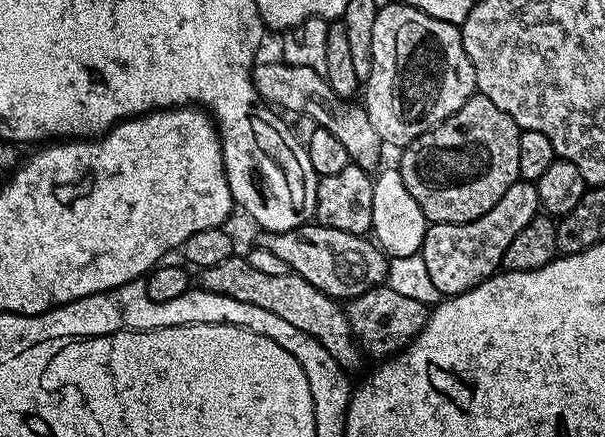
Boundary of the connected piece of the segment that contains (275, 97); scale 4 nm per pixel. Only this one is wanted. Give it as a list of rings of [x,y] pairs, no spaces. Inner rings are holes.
[[[281,60],[275,62],[259,61],[252,71],[254,87],[262,101],[274,108],[283,111],[291,110],[294,114],[303,114],[311,118],[311,123],[323,126],[344,148],[348,148],[348,156],[357,165],[370,168],[370,165],[378,158],[378,146],[380,139],[376,128],[372,128],[372,120],[368,120],[368,112],[365,105],[357,101],[347,100],[336,93],[323,75],[312,72],[312,68],[300,68]]]

